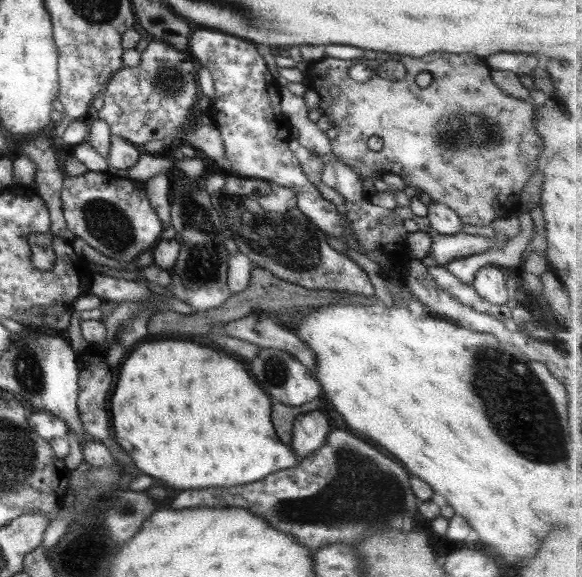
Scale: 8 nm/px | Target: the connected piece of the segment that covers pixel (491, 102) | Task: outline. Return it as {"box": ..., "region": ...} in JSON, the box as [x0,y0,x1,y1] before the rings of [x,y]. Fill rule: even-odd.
{"box":[303,53,544,226],"region":[[[378,53],[378,57],[372,61],[364,57],[346,61],[324,57],[303,69],[308,79],[308,89],[316,93],[319,99],[316,110],[320,115],[326,115],[337,130],[336,137],[330,140],[331,152],[362,179],[374,174],[399,175],[406,186],[420,188],[431,201],[447,205],[464,224],[491,226],[500,215],[519,214],[520,189],[538,168],[537,157],[544,150],[544,145],[531,120],[531,100],[516,99],[495,87],[490,68],[485,65],[483,58],[468,53],[428,53],[424,57],[410,59]],[[354,63],[364,63],[369,67],[372,71],[370,79],[364,83],[352,81],[347,72]],[[420,71],[432,73],[432,83],[428,87],[418,87],[414,83],[414,77]],[[372,135],[383,141],[379,151],[372,151],[366,146],[366,140]]]}

